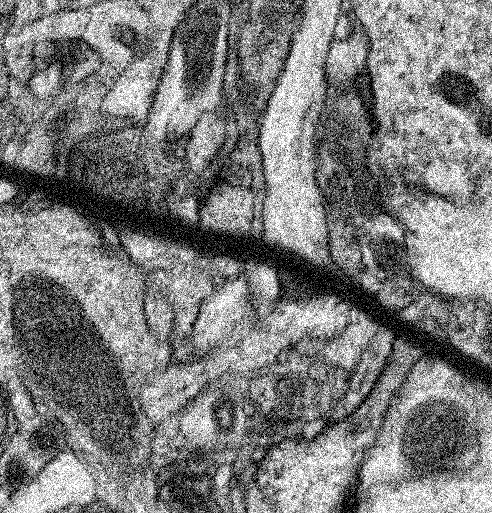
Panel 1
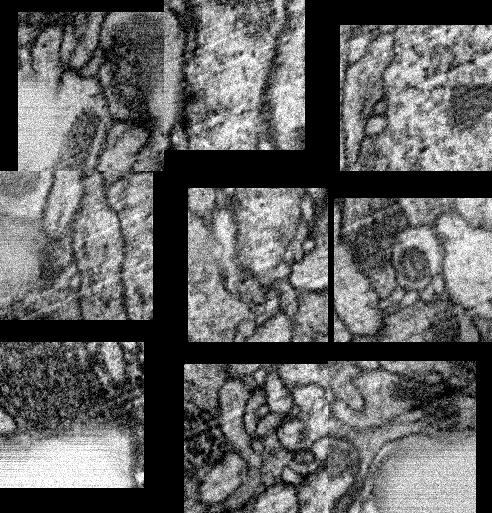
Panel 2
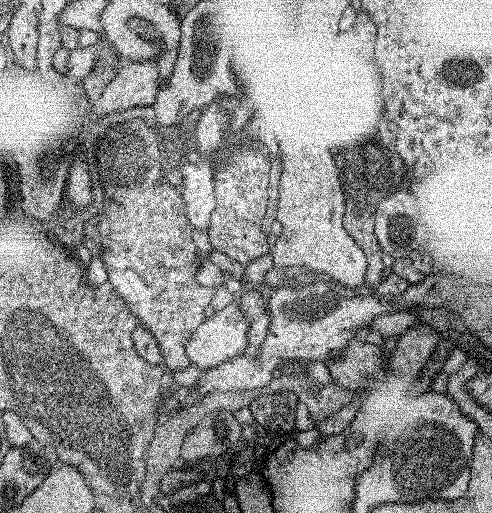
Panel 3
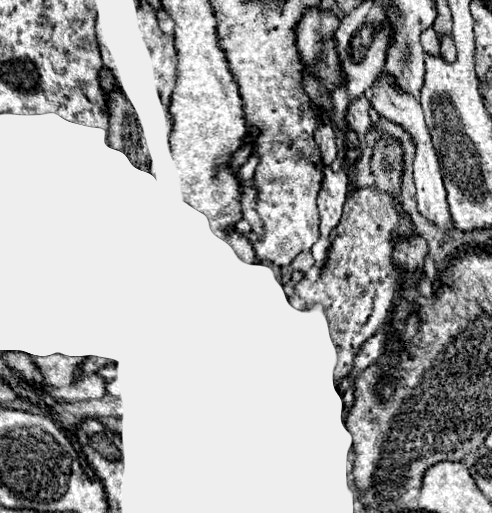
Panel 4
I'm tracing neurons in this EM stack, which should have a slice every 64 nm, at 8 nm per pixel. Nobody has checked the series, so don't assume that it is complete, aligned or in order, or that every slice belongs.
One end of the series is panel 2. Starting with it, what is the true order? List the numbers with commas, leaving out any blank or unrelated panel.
2, 4, 3, 1

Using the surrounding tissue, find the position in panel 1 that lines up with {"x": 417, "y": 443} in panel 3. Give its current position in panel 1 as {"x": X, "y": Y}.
{"x": 426, "y": 421}

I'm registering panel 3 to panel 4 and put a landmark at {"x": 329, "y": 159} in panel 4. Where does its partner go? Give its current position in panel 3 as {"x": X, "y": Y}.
{"x": 203, "y": 162}

